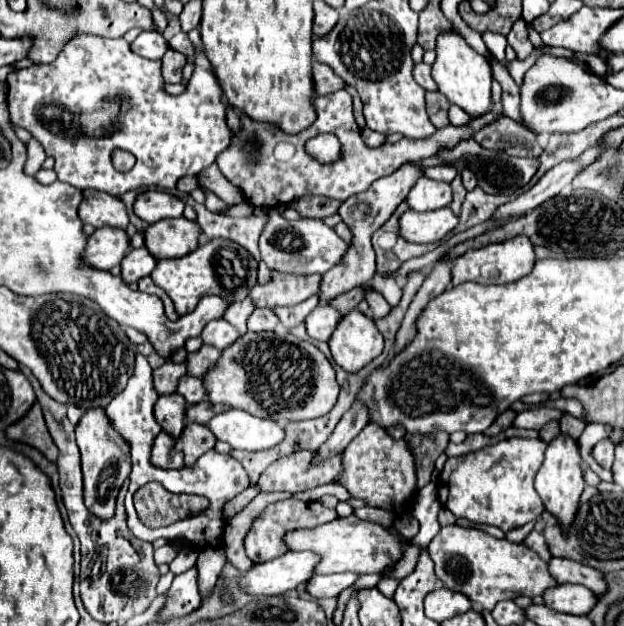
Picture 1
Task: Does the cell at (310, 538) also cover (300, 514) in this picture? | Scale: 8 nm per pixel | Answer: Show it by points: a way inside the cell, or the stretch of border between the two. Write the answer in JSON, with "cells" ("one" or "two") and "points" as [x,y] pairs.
{"cells":"two","points":[[289,550],[285,542],[283,542],[283,536],[287,532],[294,529],[318,527],[318,525],[329,523],[338,518]]}

